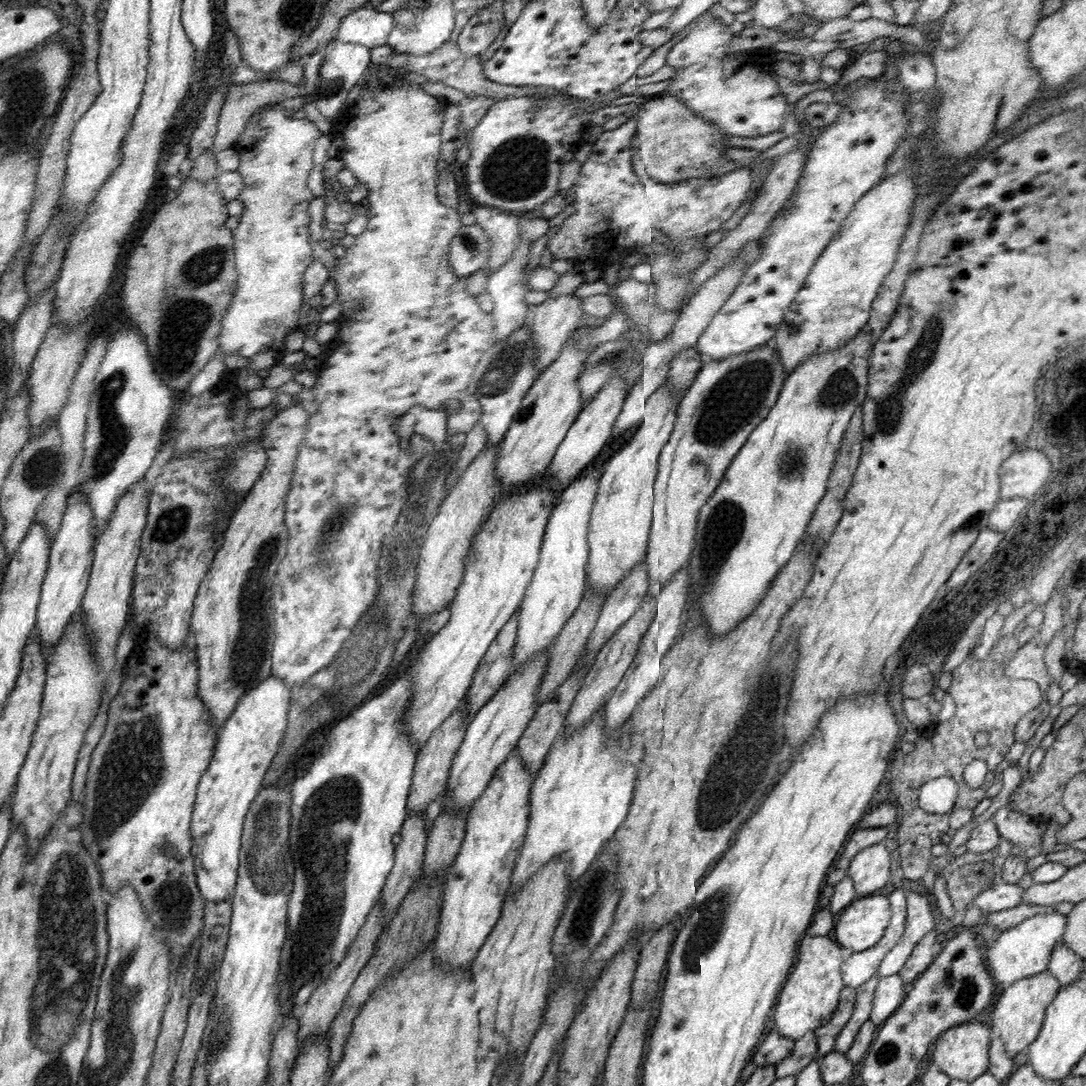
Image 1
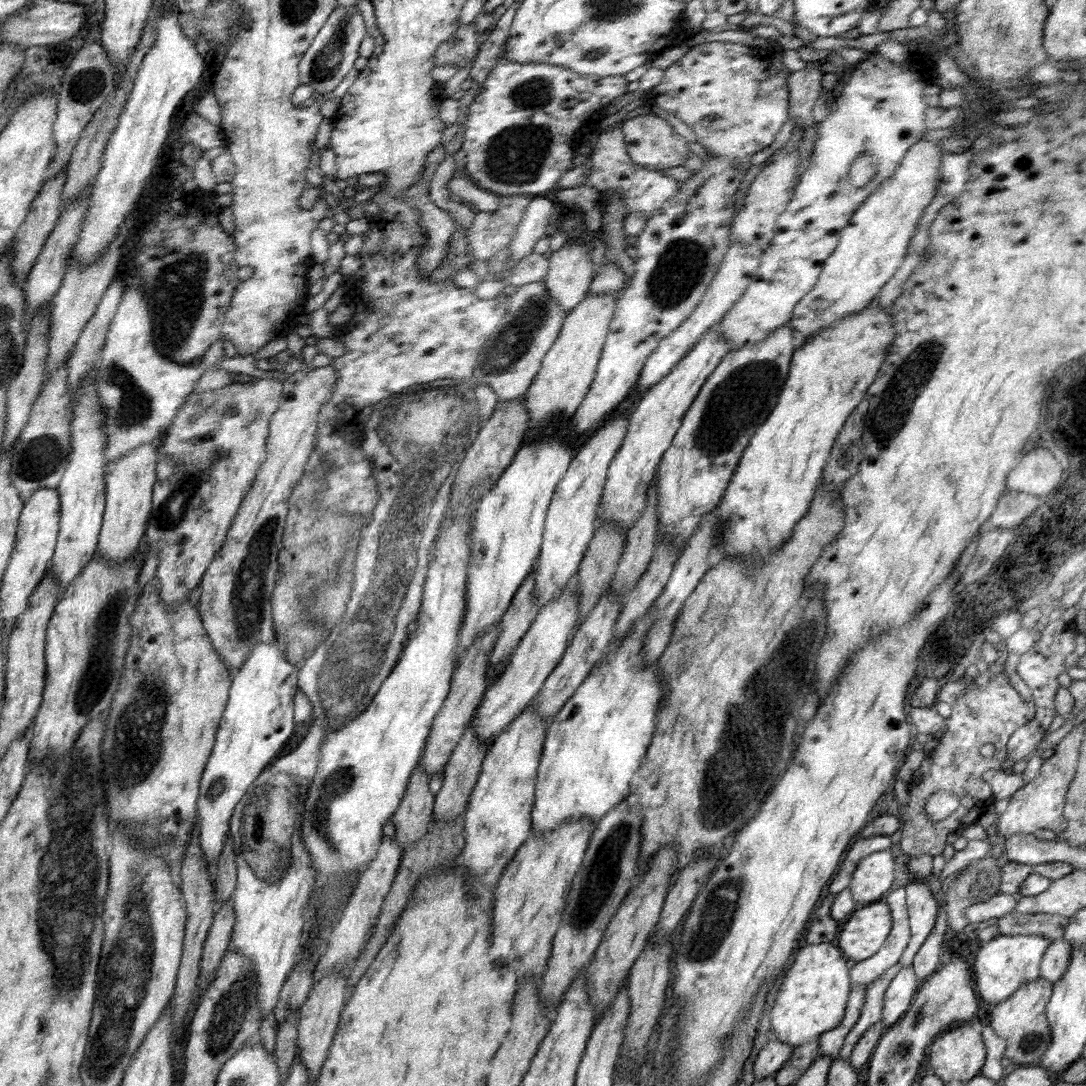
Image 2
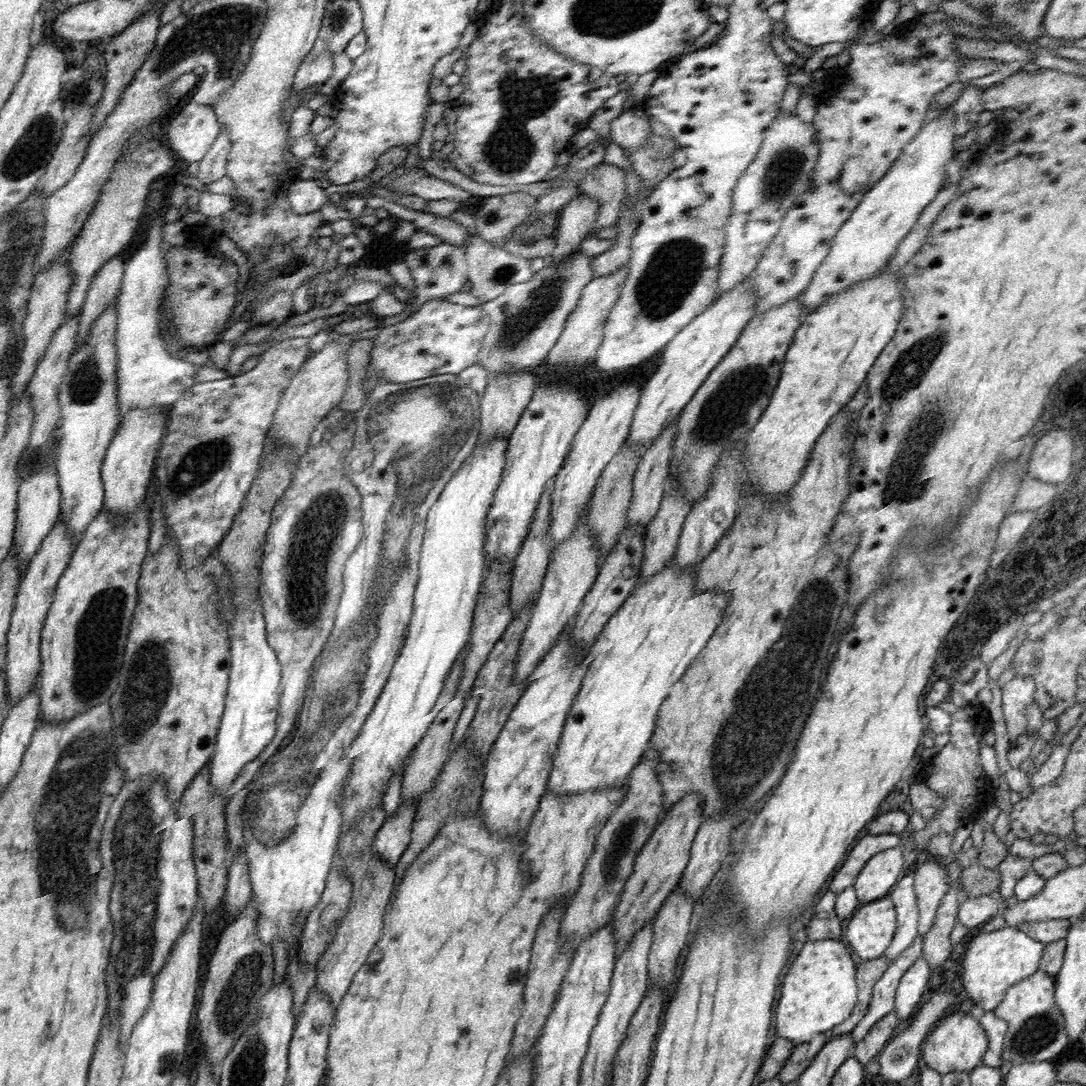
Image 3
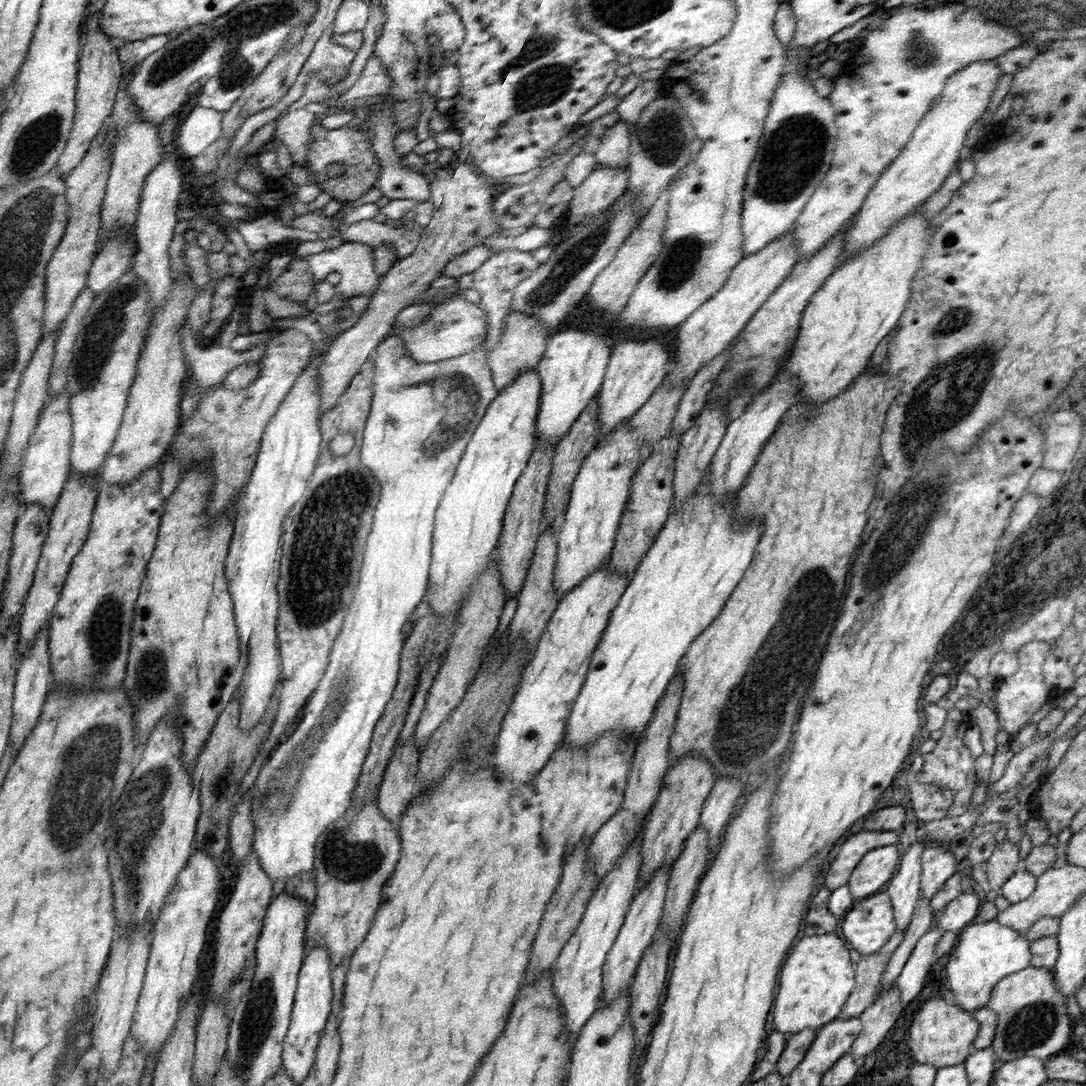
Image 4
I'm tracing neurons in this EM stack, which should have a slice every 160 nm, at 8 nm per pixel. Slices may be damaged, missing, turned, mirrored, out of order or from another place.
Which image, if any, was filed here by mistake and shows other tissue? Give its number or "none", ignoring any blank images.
none

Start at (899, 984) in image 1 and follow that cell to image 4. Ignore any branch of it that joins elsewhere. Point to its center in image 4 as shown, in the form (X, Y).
(910, 982)

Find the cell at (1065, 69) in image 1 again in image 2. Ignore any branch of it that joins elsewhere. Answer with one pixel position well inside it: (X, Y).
(1078, 19)

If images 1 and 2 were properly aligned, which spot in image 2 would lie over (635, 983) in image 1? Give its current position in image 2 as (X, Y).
(634, 975)

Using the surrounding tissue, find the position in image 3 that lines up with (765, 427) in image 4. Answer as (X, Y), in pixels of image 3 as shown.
(756, 437)

